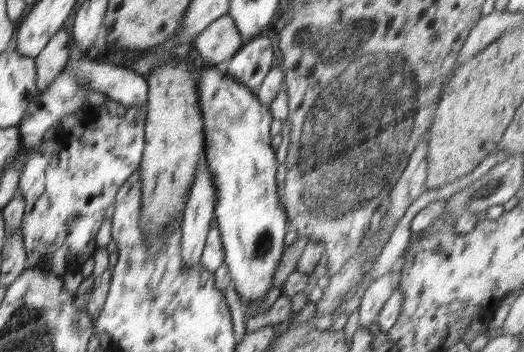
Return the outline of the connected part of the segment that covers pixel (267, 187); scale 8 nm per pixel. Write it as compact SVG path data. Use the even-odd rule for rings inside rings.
M205 68L198 78L199 109L202 115L202 132L205 136L205 155L208 170L212 175L212 184L216 189L214 226L220 230L225 252L225 263L234 282L244 309L252 302L260 302L272 286L272 277L282 252L284 236L289 224L287 214L278 198L276 186L277 162L275 151L270 146L270 123L273 120L269 105L261 103L252 90L240 82L234 81L228 74L220 73L216 68Z

